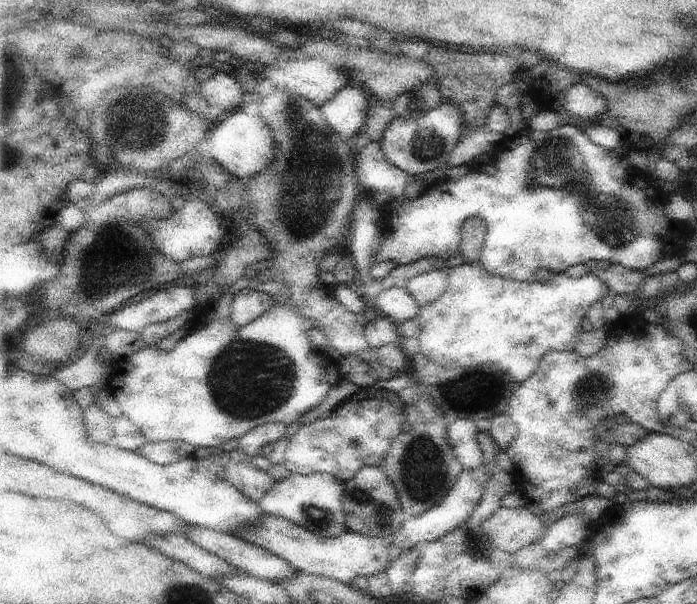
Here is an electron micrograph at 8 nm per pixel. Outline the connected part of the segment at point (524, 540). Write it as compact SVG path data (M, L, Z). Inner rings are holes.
M576 502L566 503L566 506L557 508L544 516L546 522L533 514L533 508L520 506L518 508L508 508L500 506L498 512L494 512L486 522L482 524L484 534L488 536L488 544L492 548L500 548L508 554L516 554L522 547L530 546L534 542L541 542L548 530L556 520L566 515L566 512L576 512Z

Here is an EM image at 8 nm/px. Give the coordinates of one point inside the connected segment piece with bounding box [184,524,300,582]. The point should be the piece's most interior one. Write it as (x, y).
(247, 557)

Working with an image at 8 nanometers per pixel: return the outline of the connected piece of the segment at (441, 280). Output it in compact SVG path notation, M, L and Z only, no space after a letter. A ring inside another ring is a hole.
M434 269L413 276L406 284L408 292L420 308L438 300L448 286L447 269Z

